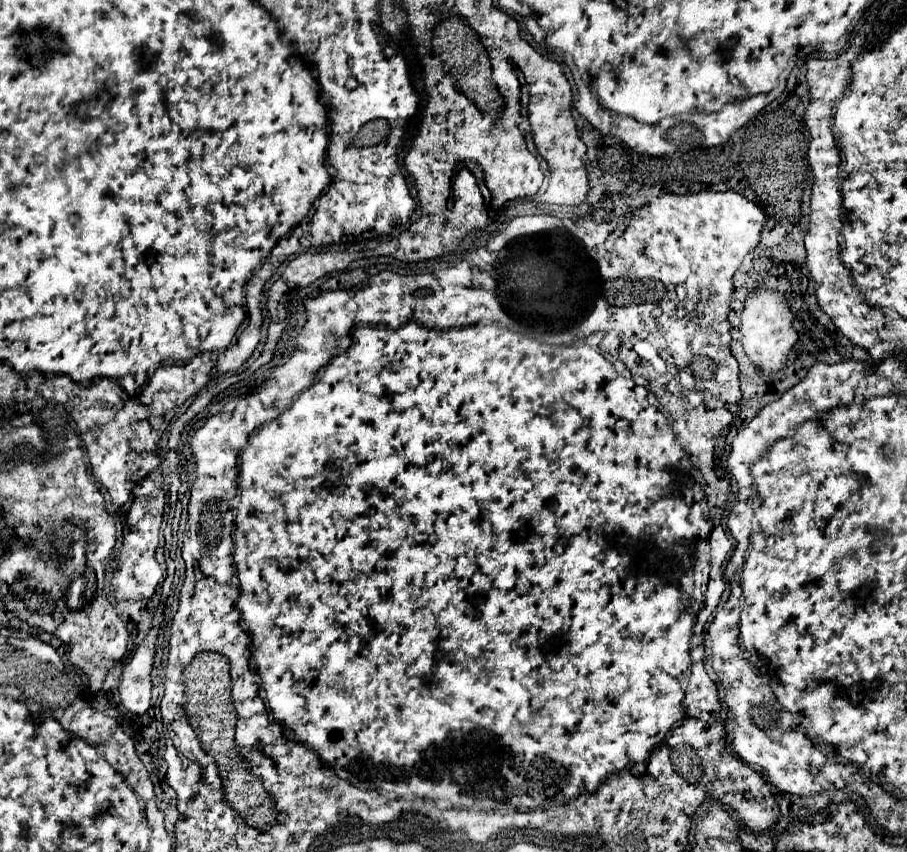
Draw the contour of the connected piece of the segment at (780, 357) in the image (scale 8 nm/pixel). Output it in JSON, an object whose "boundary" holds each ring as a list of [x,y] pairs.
{"boundary":[[[759,289],[747,297],[747,303],[741,313],[739,331],[743,335],[745,353],[763,373],[775,373],[785,367],[787,355],[799,337],[797,331],[791,327],[791,321],[793,321],[793,313],[789,311],[785,297],[781,297],[777,291]]]}

